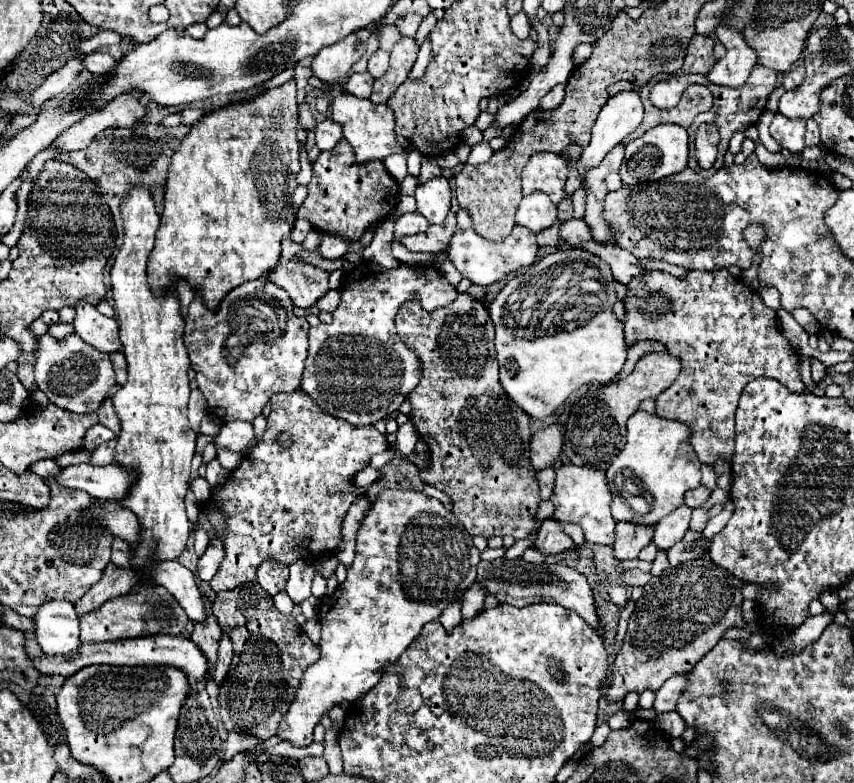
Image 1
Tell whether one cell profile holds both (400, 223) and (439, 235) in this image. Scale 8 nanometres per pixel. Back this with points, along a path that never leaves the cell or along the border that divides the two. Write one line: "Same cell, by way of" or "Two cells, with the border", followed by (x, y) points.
Two cells, with the border (398, 239), (425, 232), (428, 229), (429, 224)

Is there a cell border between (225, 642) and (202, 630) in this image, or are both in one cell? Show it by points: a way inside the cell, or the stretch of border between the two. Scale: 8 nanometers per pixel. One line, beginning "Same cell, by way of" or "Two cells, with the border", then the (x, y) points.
Two cells, with the border (213, 677), (215, 659), (217, 659), (218, 642), (220, 641), (223, 632)

